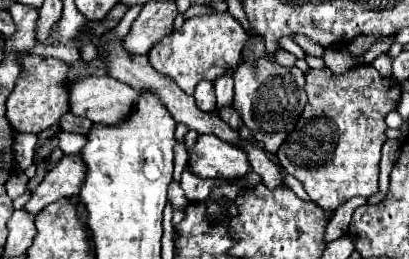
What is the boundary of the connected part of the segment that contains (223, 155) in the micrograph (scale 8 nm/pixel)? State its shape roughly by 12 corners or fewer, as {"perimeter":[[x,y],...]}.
{"perimeter":[[198,135],[188,167],[202,179],[250,171],[246,153]]}

